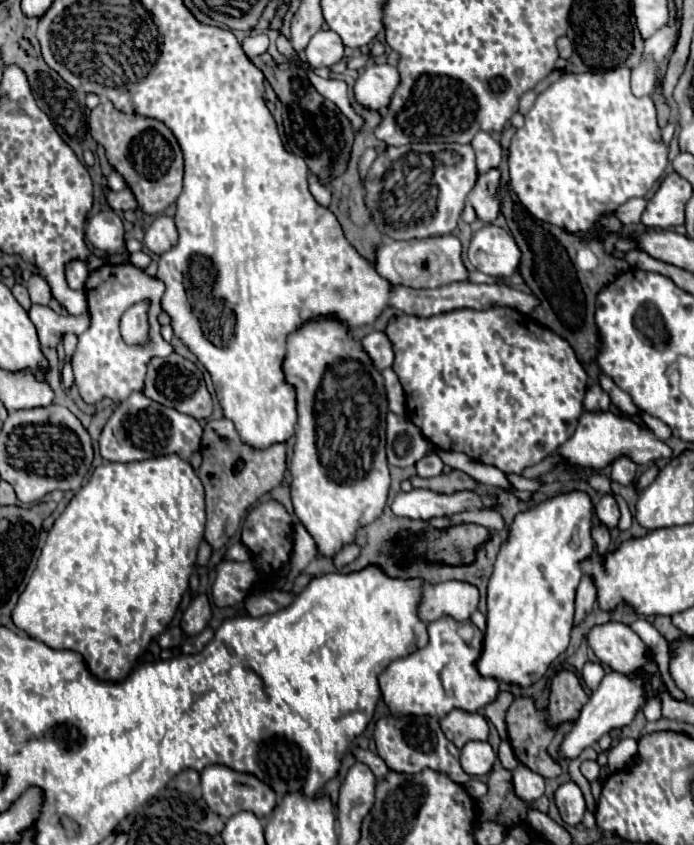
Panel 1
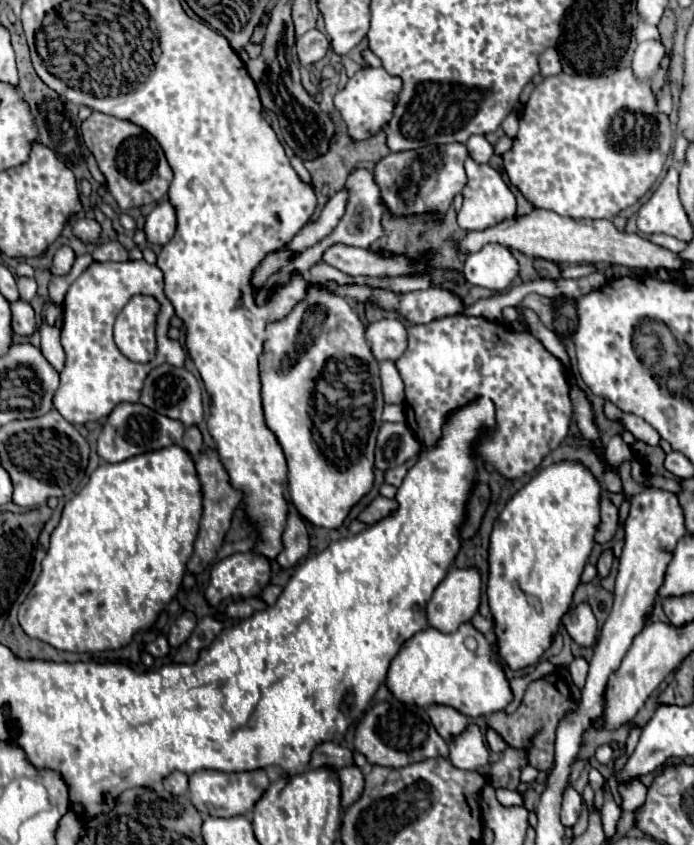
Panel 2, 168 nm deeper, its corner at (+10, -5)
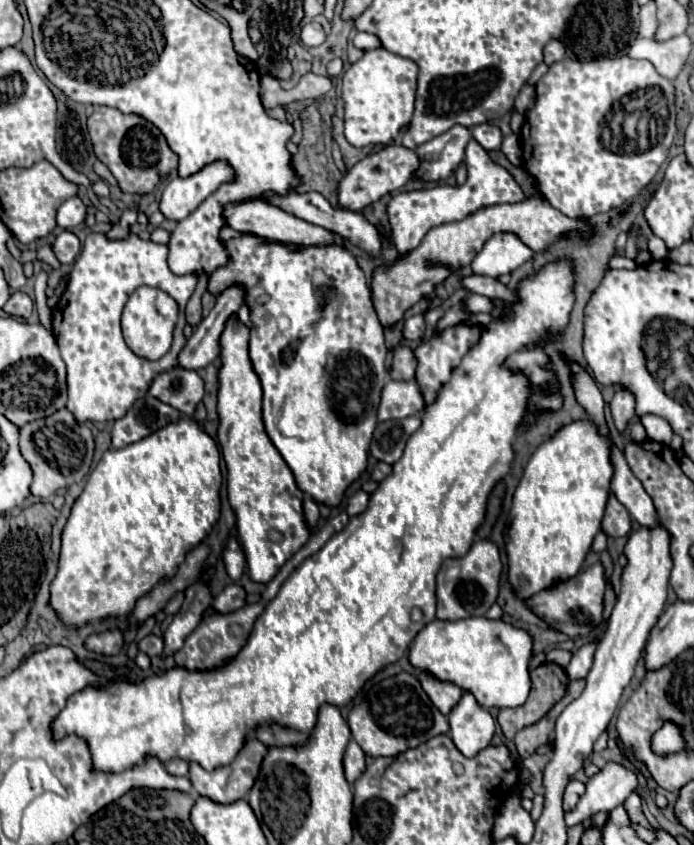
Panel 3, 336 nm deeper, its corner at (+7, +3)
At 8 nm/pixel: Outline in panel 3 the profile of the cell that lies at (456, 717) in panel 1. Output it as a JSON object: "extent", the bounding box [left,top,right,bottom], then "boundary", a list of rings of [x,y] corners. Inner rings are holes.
{"extent":[419,673,463,717],"boundary":[[[419,673],[419,681],[425,689],[425,693],[429,695],[431,703],[447,717],[451,713],[451,709],[455,707],[455,703],[459,703],[459,699],[463,697],[463,691],[453,685],[453,683],[445,683],[445,681],[439,681],[435,677],[429,677],[425,673]]]}

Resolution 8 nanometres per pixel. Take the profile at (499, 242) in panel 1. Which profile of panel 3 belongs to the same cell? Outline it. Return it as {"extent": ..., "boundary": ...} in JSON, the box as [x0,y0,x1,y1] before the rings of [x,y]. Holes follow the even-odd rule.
{"extent":[471,233,533,277],"boundary":[[[495,233],[475,255],[471,269],[479,275],[501,277],[521,267],[533,251],[513,233]]]}

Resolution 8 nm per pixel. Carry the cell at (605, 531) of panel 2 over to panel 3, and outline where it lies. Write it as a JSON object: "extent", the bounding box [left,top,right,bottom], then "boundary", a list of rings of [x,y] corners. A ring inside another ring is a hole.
{"extent":[601,493,631,537],"boundary":[[[611,493],[605,509],[605,517],[601,523],[601,529],[609,537],[625,537],[631,531],[631,517],[629,511],[617,501],[617,497]]]}

